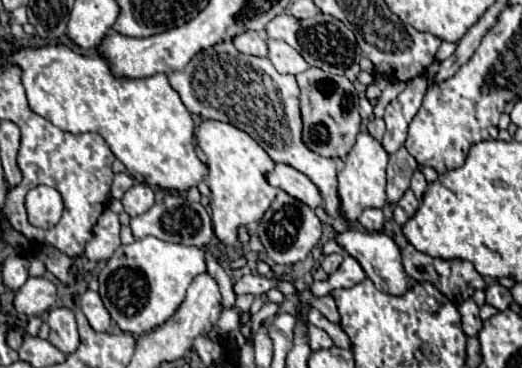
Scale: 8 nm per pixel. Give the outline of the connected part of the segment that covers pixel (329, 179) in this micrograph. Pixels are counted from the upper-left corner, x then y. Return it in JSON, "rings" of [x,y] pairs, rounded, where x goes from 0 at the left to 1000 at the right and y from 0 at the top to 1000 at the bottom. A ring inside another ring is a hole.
{"rings":[[[420,114],[377,152],[366,158],[366,168],[354,179],[347,196],[324,196],[324,223],[328,234],[343,250],[351,283],[366,310],[377,310],[381,321],[400,321],[400,326],[423,326],[454,342],[458,353],[473,359],[492,391],[519,424],[523,440],[542,440],[561,451],[565,462],[580,467],[615,522],[619,538],[619,565],[630,587],[653,592],[653,543],[646,527],[646,446],[638,429],[615,429],[611,418],[600,418],[580,391],[577,375],[577,293],[573,293],[573,234],[565,207],[557,201],[534,201],[519,163],[500,158],[500,152],[477,152],[458,141],[443,114]]]}

